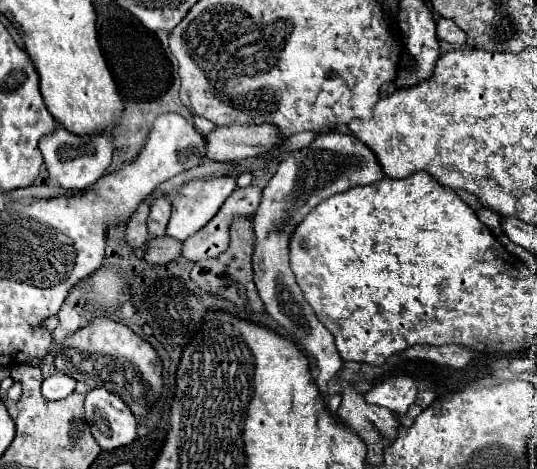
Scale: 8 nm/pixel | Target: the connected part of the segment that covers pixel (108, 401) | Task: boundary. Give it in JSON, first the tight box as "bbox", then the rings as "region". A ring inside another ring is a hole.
{"bbox":[86,388,136,450],"region":[[[96,388],[86,394],[86,422],[102,450],[114,450],[130,444],[136,438],[136,418],[130,408],[106,388]]]}

